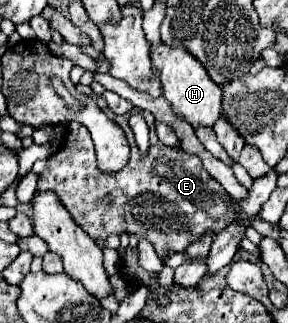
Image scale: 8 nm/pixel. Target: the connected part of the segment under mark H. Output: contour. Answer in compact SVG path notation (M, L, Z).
M159 44L151 52L151 60L155 60L155 68L161 72L163 96L171 102L173 110L183 116L193 128L213 126L221 116L221 88L211 80L203 64L185 48L171 48L167 44Z

